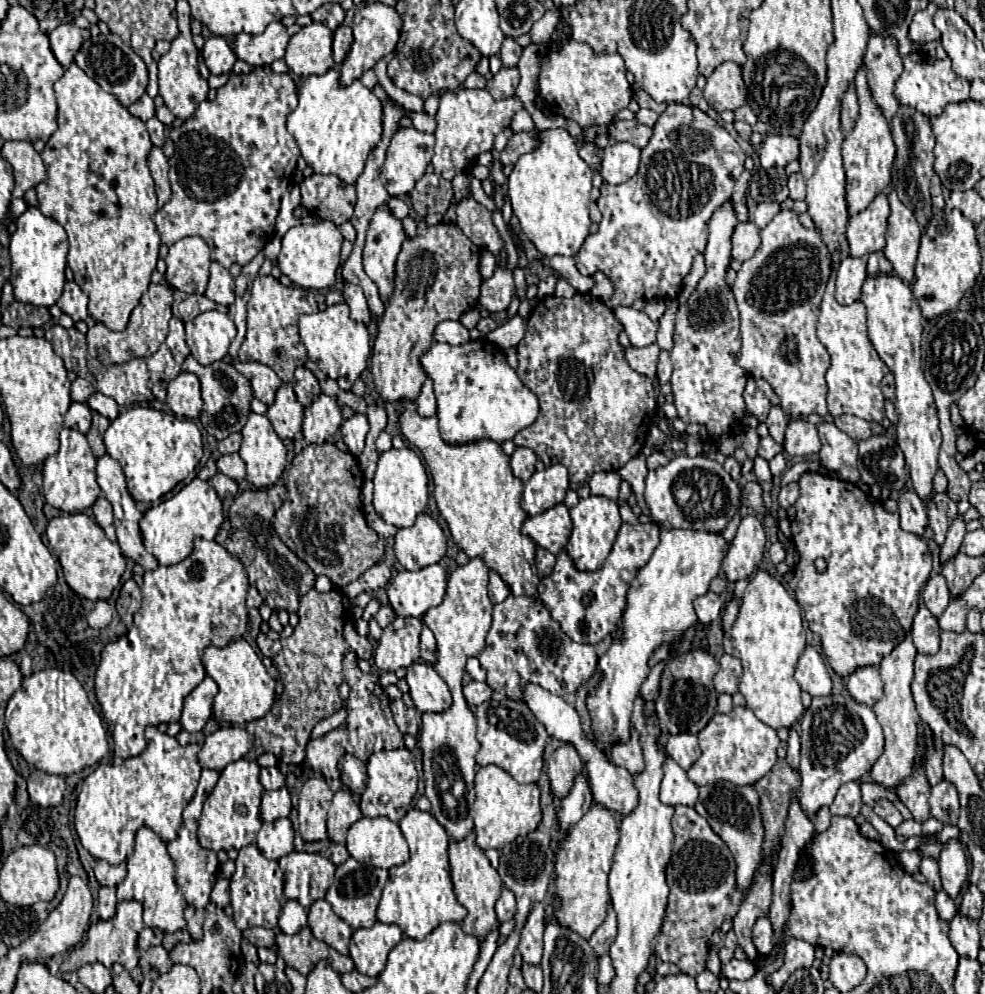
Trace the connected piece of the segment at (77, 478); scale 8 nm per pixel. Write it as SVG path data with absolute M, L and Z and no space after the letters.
M62 429L59 434L59 449L56 455L50 455L42 465L44 475L44 497L48 505L66 511L78 513L86 507L92 507L94 501L100 497L100 487L96 483L96 457L90 451L86 437L74 429Z

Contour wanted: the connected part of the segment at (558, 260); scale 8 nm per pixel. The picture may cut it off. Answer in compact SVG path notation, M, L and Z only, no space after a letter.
M556 255L556 257L544 257L542 263L544 263L546 267L550 267L554 273L558 273L560 279L568 281L574 289L578 289L578 291L592 289L592 283L594 283L592 277L582 277L582 275L578 273L574 257L558 257L558 255Z

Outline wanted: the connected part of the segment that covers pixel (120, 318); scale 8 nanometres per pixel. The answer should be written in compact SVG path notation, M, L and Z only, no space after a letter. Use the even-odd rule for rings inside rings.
M76 63L54 83L54 91L58 103L58 129L42 151L48 179L36 187L40 211L58 221L68 233L68 267L74 271L74 281L90 297L90 315L112 331L124 331L132 309L140 303L140 297L150 285L150 275L158 261L160 235L152 219L158 205L154 179L148 169L148 153L154 145L148 137L146 123L130 115L114 95L102 91L102 87Z

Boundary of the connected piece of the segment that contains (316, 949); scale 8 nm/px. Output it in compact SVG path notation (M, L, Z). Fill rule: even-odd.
M304 927L296 935L278 933L276 935L276 945L278 945L280 955L286 961L286 965L294 967L302 975L308 975L320 959L328 959L330 965L336 967L336 971L340 975L344 971L348 973L348 971L354 969L354 961L348 955L346 957L338 955L330 945L326 945L324 941L314 939L314 935L308 927ZM338 967L342 967L342 969L338 969Z

